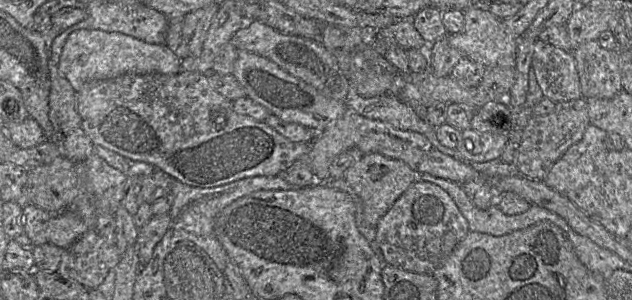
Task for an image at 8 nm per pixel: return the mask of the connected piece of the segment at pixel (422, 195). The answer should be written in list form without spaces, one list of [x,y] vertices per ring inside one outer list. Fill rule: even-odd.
[[[416,179],[376,225],[383,264],[433,274],[469,233],[468,223],[451,196],[436,184]]]

